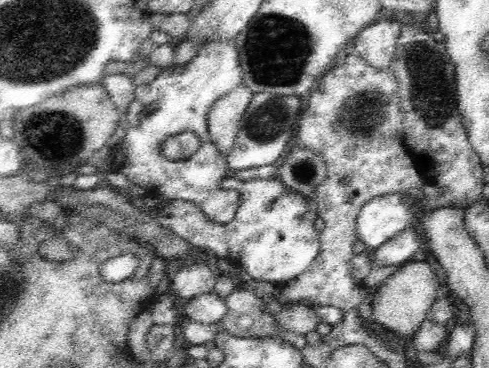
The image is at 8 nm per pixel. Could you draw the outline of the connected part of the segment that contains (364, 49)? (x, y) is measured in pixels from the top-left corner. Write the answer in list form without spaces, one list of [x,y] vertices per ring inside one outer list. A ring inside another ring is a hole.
[[[391,16],[367,26],[356,36],[356,54],[372,68],[386,70],[394,60],[402,23]]]

